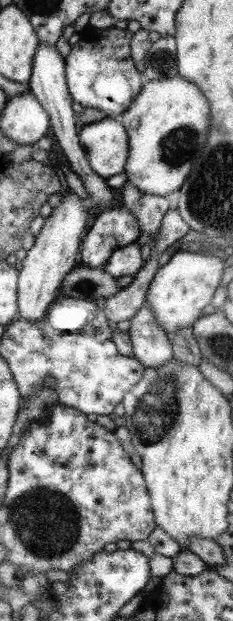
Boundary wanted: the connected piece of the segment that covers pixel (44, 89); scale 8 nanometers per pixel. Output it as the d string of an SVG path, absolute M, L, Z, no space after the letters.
M48 43L38 44L38 52L34 57L34 71L32 72L31 81L29 81L29 90L51 118L50 135L57 143L57 147L63 151L63 157L67 159L67 166L81 179L87 195L92 199L92 206L107 209L111 205L111 201L115 199L115 195L113 195L107 179L97 175L91 169L88 153L81 145L80 126L78 126L76 114L71 108L73 107L74 99L71 97L66 83L66 63L57 49L55 49L55 45L48 45Z

